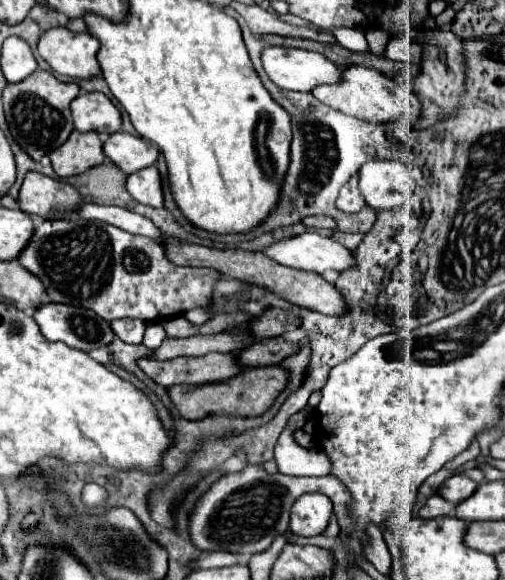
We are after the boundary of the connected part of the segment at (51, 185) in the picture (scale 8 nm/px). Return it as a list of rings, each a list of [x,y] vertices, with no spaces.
[[[29,171],[19,189],[17,207],[29,215],[37,215],[41,219],[53,219],[53,207],[71,211],[71,207],[77,207],[79,201],[81,195],[69,183],[51,179],[37,171]]]

